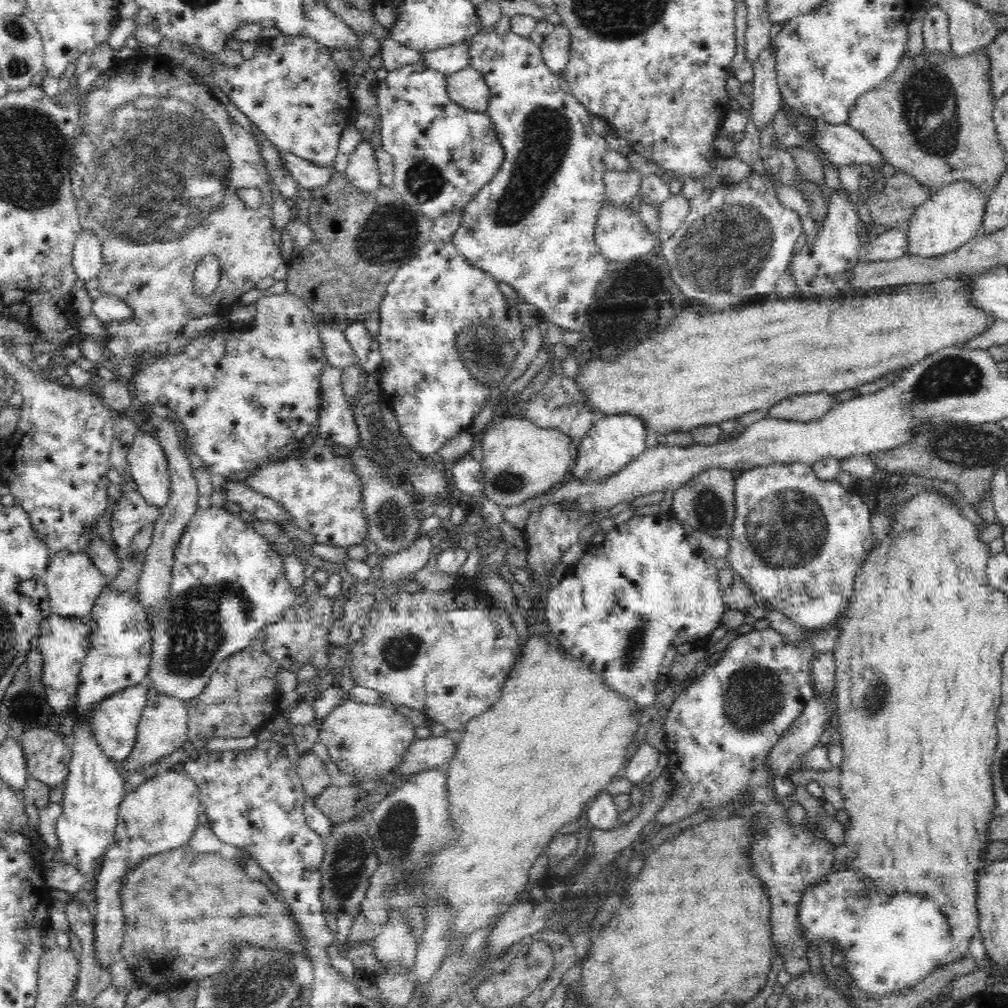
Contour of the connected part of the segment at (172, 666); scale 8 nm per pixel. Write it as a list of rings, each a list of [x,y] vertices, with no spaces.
[[[224,505],[198,506],[194,518],[186,526],[186,530],[184,530],[184,534],[180,538],[180,544],[176,548],[174,557],[176,557],[176,562],[174,563],[174,572],[172,572],[172,594],[168,596],[167,606],[164,608],[162,615],[156,617],[156,628],[154,628],[154,632],[151,632],[153,642],[152,662],[150,662],[151,666],[150,672],[148,672],[148,678],[150,678],[150,688],[154,688],[157,693],[176,697],[185,705],[188,705],[192,700],[196,700],[196,698],[202,696],[204,690],[206,690],[207,682],[210,680],[211,674],[214,674],[218,670],[221,662],[224,662],[224,659],[244,650],[253,638],[260,636],[259,630],[266,623],[277,621],[280,614],[286,608],[290,608],[290,606],[297,607],[299,604],[302,604],[302,598],[292,590],[282,566],[282,559],[275,549],[269,545],[269,542],[260,533],[256,532],[253,523],[238,518],[237,514],[230,513],[230,511],[226,510]]]

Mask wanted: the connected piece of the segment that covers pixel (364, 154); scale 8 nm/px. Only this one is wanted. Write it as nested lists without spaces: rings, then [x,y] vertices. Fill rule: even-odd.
[[[368,139],[360,140],[344,171],[350,182],[362,191],[371,191],[381,185],[376,151],[376,147]]]

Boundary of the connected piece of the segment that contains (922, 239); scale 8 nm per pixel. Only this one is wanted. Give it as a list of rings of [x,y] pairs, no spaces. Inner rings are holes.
[[[960,179],[942,185],[916,209],[914,217],[907,225],[910,236],[908,254],[934,257],[954,251],[973,239],[981,233],[989,196],[990,194],[984,193],[970,179]]]

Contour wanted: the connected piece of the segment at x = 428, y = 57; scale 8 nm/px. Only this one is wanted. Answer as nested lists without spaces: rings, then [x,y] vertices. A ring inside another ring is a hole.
[[[462,42],[454,46],[440,47],[427,51],[422,58],[424,66],[446,76],[469,66],[469,43]]]

